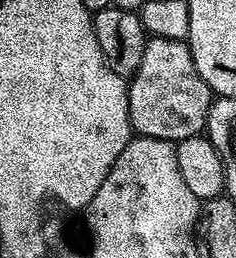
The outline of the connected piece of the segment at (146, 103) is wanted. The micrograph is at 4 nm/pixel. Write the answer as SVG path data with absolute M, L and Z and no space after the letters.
M150 37L144 59L128 81L128 115L131 130L139 137L164 139L175 143L199 136L205 130L212 90L196 71L192 51L186 41Z

